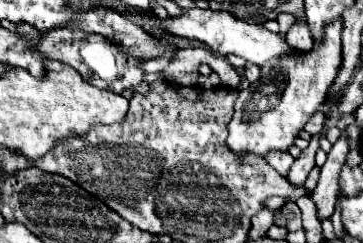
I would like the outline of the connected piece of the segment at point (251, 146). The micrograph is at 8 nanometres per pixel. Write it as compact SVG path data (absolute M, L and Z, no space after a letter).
M341 21L325 27L325 43L301 53L297 59L281 57L273 59L261 69L261 79L239 91L235 101L235 113L229 121L227 147L243 163L245 153L265 157L269 151L289 151L295 139L303 131L305 123L327 99L327 91L333 85L341 65Z

